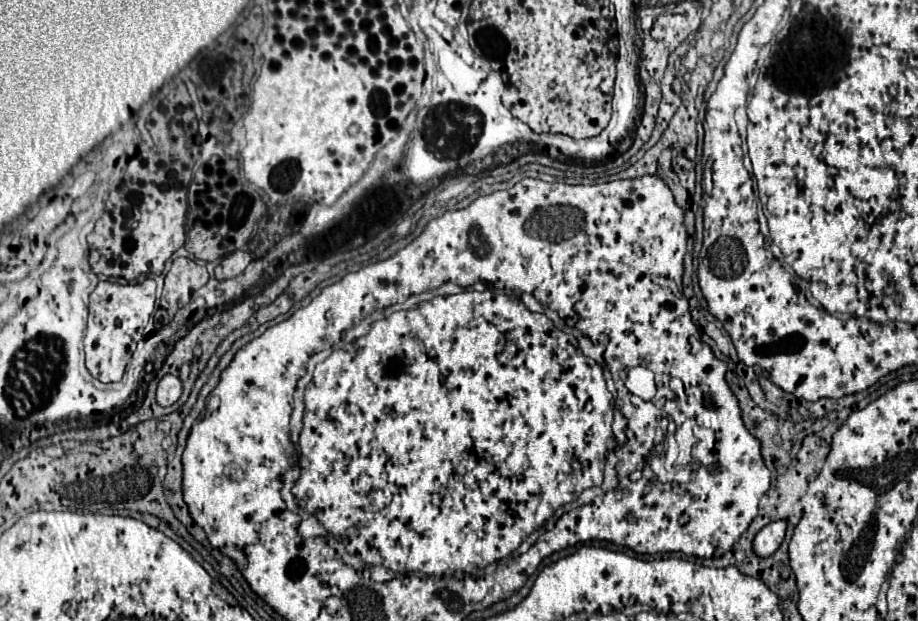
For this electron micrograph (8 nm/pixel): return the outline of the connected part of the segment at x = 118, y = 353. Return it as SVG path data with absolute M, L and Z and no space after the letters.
M146 277L140 283L118 283L118 281L100 281L90 295L90 315L88 329L84 339L86 349L86 367L90 375L102 383L120 381L124 367L130 361L136 343L140 341L144 327L154 311L156 301L156 281Z

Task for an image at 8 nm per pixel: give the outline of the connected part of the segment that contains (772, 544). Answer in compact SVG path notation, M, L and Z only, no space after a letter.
M772 521L772 523L764 525L754 537L756 555L760 555L760 557L772 555L780 547L780 543L784 539L784 533L786 533L784 521Z

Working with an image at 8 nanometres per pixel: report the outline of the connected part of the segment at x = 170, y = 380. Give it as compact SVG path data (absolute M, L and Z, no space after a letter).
M164 375L164 377L158 381L156 403L162 405L162 407L174 405L174 403L180 399L180 393L182 393L182 383L180 383L180 379L174 377L174 375Z

